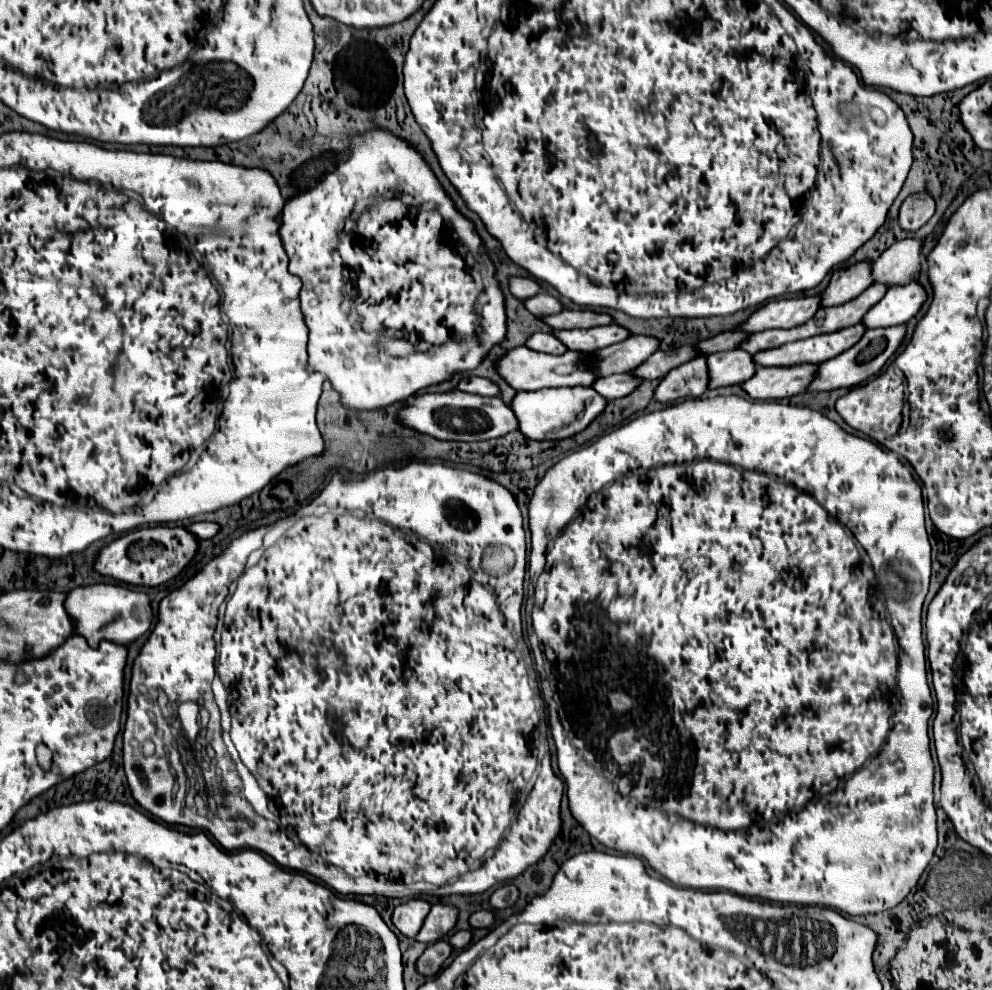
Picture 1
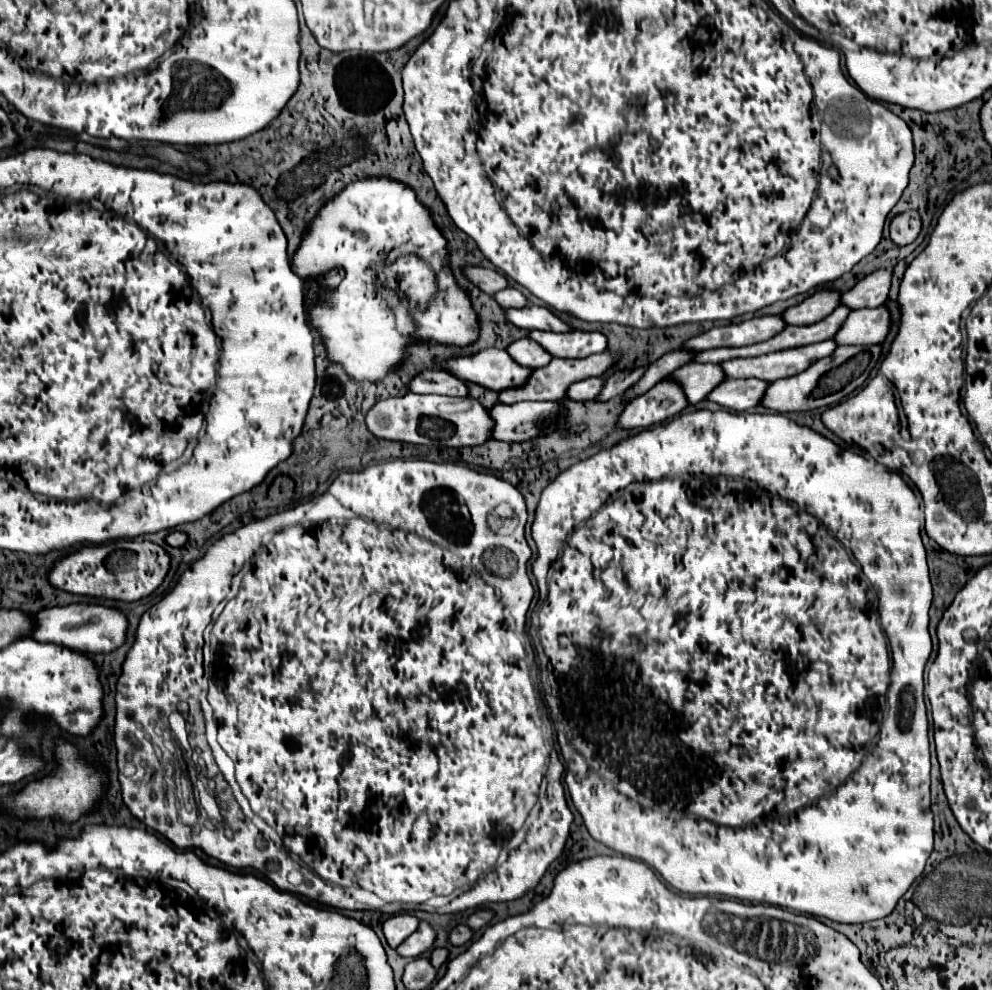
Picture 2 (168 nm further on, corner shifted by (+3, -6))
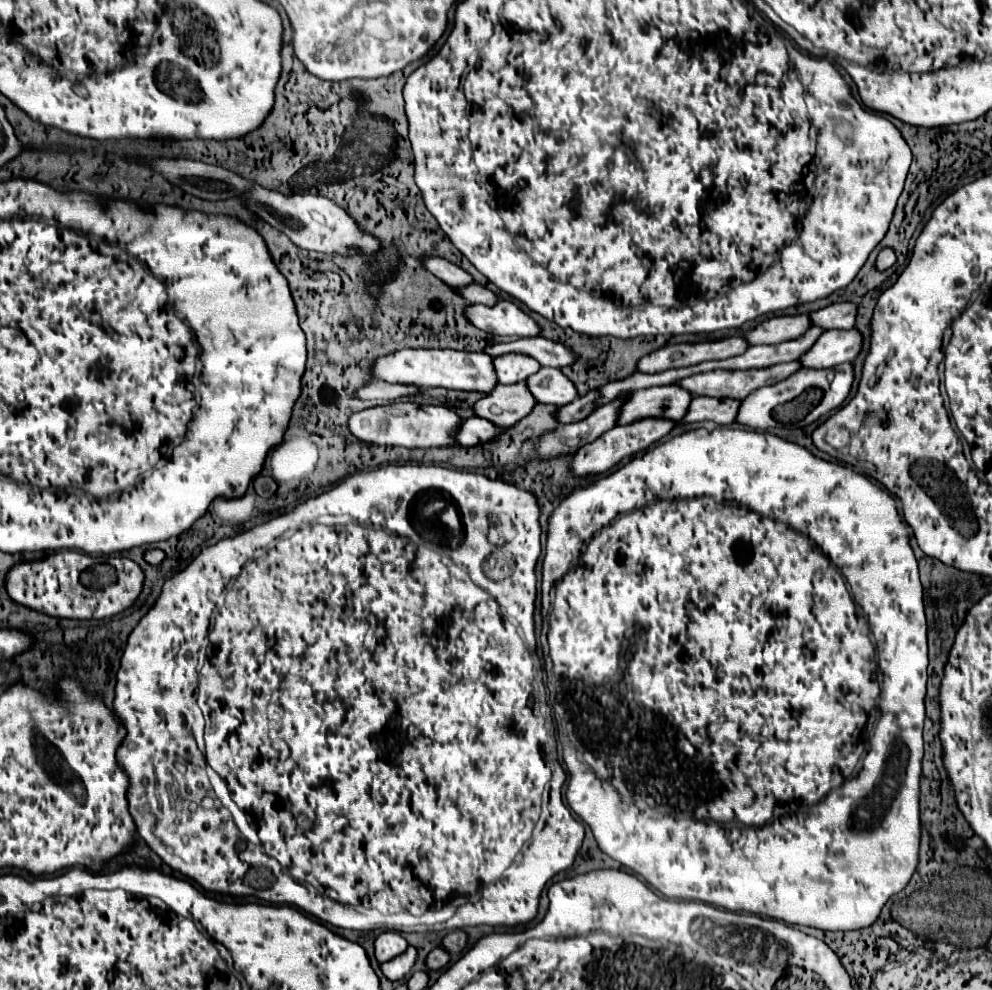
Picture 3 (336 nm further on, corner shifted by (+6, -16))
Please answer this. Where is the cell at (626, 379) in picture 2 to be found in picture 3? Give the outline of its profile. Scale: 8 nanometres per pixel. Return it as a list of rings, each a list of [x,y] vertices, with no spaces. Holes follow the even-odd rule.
[[[593,390],[593,392],[585,394],[585,396],[581,396],[579,400],[573,400],[571,404],[559,408],[559,412],[557,412],[559,422],[561,424],[573,424],[573,422],[579,422],[579,420],[587,418],[597,408],[597,404],[595,404],[597,396],[599,396],[599,392]]]

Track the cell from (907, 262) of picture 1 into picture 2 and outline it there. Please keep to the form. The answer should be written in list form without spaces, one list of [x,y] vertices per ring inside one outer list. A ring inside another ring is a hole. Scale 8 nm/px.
[[[878,270],[874,274],[868,274],[852,290],[840,296],[840,306],[846,306],[850,310],[882,306],[888,298],[890,276],[892,276],[890,270]]]

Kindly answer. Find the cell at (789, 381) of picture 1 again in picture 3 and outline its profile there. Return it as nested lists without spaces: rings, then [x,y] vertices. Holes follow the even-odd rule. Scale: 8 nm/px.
[[[695,396],[681,422],[713,420],[719,426],[731,426],[737,420],[737,406],[741,400],[713,400],[709,396]]]

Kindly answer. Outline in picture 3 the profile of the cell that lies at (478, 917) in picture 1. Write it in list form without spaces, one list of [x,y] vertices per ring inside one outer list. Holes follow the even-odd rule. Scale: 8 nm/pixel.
[[[437,946],[437,948],[431,950],[431,954],[427,956],[427,968],[429,968],[429,970],[439,970],[439,968],[443,968],[445,964],[449,964],[449,960],[451,960],[449,952],[447,952],[443,946]]]

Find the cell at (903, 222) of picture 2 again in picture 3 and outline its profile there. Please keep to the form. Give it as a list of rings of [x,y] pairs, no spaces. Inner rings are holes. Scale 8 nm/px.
[[[883,248],[877,256],[877,270],[887,270],[897,262],[897,254],[893,248]]]

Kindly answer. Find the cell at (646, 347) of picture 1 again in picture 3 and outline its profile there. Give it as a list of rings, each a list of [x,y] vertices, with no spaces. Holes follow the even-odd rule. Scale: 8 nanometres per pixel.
[[[525,382],[521,384],[497,384],[491,394],[481,398],[473,410],[477,416],[491,420],[493,424],[501,428],[509,428],[517,424],[517,420],[529,416],[533,412],[533,406],[537,400],[533,400],[533,394],[529,388],[525,388]]]

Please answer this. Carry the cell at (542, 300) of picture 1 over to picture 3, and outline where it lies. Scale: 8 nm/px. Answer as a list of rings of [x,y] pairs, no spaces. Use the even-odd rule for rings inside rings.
[[[471,284],[467,288],[457,290],[469,304],[485,304],[485,306],[493,306],[499,302],[499,296],[495,292],[491,292],[489,288],[481,286],[481,284]]]

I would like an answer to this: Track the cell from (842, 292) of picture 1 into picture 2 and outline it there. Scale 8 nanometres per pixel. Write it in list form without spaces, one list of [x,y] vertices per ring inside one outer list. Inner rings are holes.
[[[820,290],[812,296],[808,296],[802,304],[786,308],[780,316],[788,324],[806,326],[806,324],[814,324],[814,322],[826,318],[838,304],[840,304],[840,292]]]

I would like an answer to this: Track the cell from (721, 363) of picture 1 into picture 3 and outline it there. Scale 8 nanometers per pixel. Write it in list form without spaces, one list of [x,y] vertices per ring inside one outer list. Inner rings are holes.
[[[679,384],[651,386],[635,390],[623,404],[617,424],[631,424],[645,416],[663,416],[671,420],[685,418],[685,412],[693,400],[693,394],[685,392]]]

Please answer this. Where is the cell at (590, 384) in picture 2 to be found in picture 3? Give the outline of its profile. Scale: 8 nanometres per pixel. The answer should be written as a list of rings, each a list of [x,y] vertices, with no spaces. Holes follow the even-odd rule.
[[[541,368],[541,372],[529,376],[527,384],[537,402],[553,404],[557,408],[571,404],[571,400],[579,398],[577,388],[573,388],[573,382],[557,368]]]

